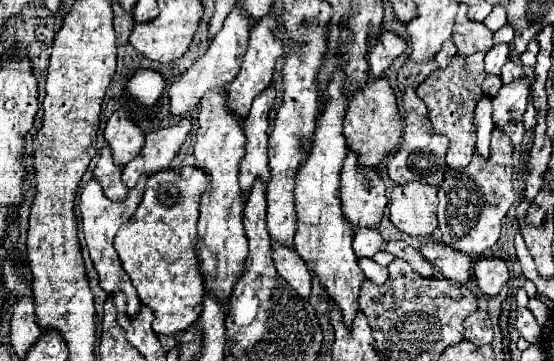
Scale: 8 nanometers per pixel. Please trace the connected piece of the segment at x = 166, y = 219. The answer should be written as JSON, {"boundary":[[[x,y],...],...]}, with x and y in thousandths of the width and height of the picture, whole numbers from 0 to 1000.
{"boundary":[[[321,465],[278,476],[242,598],[224,615],[206,659],[206,687],[231,753],[253,837],[274,853],[282,925],[321,925],[339,914],[361,875],[368,770],[354,693],[357,576],[375,499],[361,465]]]}

